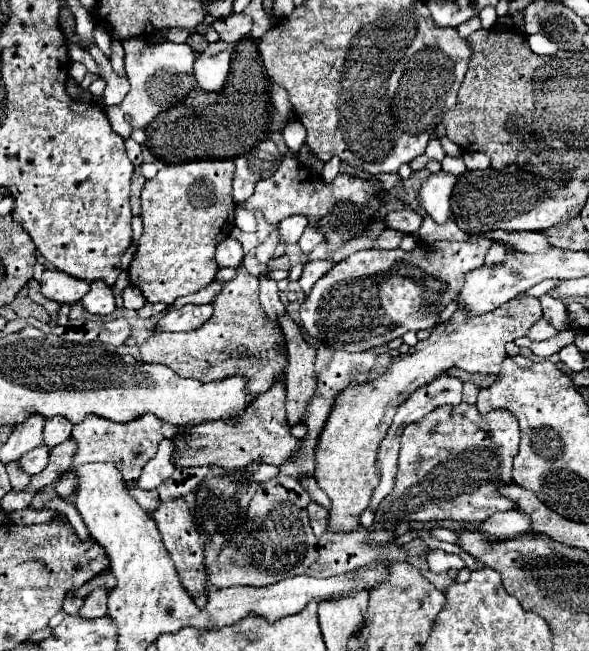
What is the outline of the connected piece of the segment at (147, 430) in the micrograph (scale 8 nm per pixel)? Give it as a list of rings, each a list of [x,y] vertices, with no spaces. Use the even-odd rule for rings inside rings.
[[[150,413],[140,417],[140,421],[130,423],[112,423],[102,417],[86,417],[82,423],[78,423],[72,429],[72,439],[78,443],[78,455],[74,457],[72,467],[62,475],[62,479],[56,483],[56,491],[60,497],[70,497],[70,493],[76,489],[76,473],[74,467],[82,463],[92,461],[112,461],[120,473],[124,475],[124,481],[132,485],[132,481],[138,477],[140,469],[150,461],[150,457],[156,453],[158,443],[166,437],[166,425],[158,417],[152,417]]]

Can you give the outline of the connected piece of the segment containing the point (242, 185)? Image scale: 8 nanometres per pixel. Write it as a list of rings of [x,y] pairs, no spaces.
[[[262,141],[248,153],[236,157],[236,177],[232,197],[236,203],[244,203],[252,193],[258,181],[268,179],[280,167],[282,155],[276,149],[274,141]]]

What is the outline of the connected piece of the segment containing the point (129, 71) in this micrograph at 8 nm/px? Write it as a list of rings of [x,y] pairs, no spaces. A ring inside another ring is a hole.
[[[140,37],[126,39],[122,41],[122,45],[126,51],[126,77],[130,81],[130,91],[124,97],[122,105],[106,107],[106,115],[110,119],[112,129],[122,139],[128,139],[134,129],[146,127],[158,113],[168,109],[172,103],[182,101],[188,95],[188,89],[196,87],[196,81],[192,81],[192,61],[196,59],[196,53],[188,45],[148,45]],[[126,117],[130,117],[130,121],[126,121]]]

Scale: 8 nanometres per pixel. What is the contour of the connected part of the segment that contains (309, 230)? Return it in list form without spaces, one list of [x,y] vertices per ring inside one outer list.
[[[308,225],[308,227],[304,229],[304,233],[302,233],[298,245],[300,245],[300,249],[308,255],[308,253],[310,253],[318,243],[322,243],[322,241],[324,241],[324,235],[318,231],[318,227]]]

